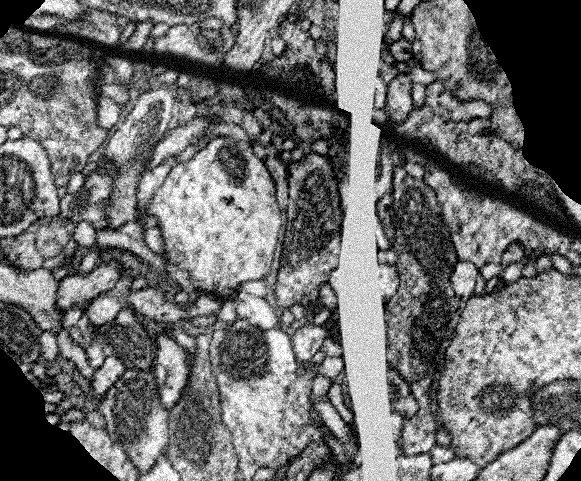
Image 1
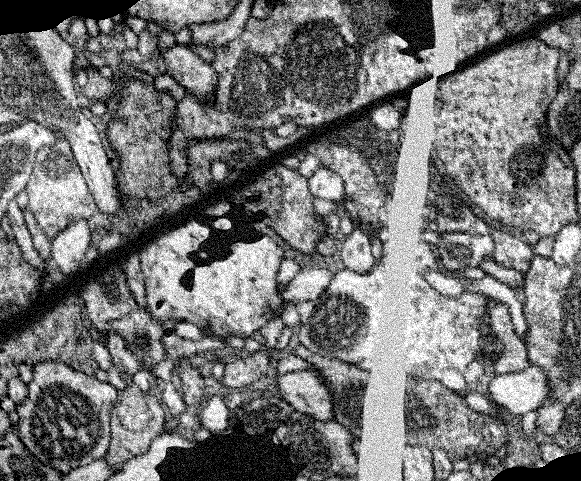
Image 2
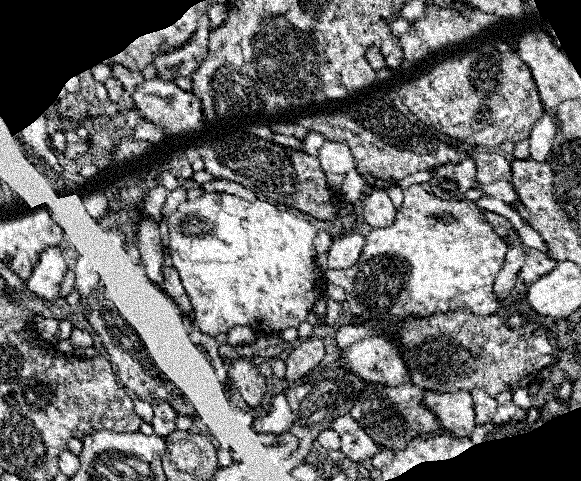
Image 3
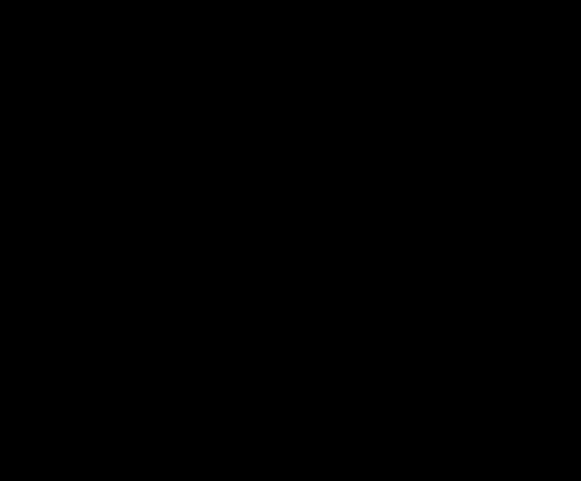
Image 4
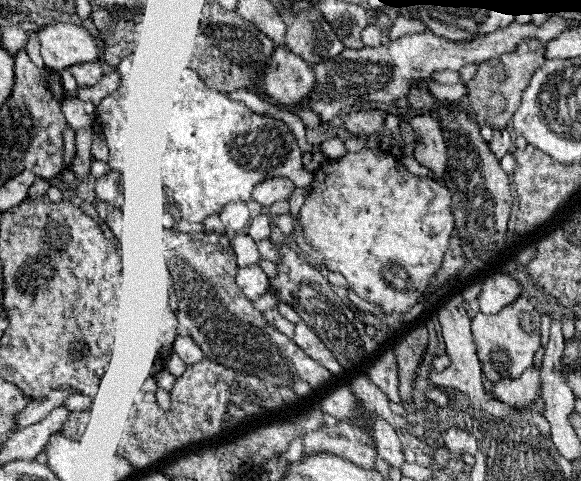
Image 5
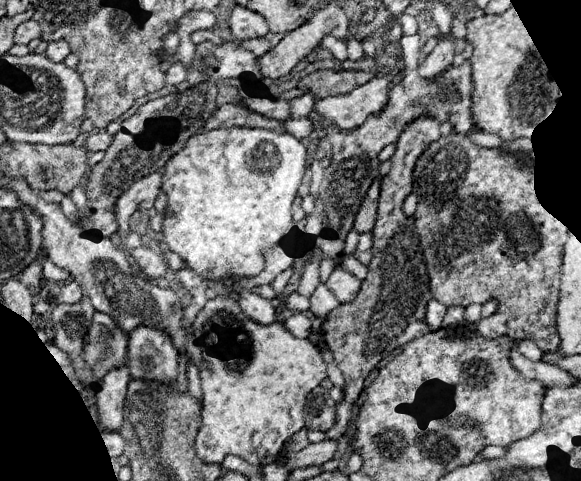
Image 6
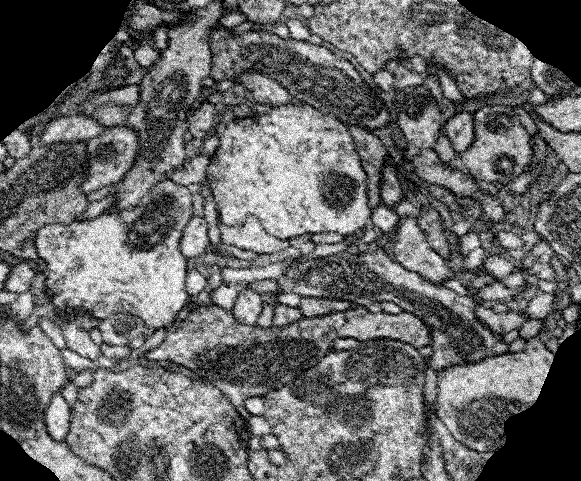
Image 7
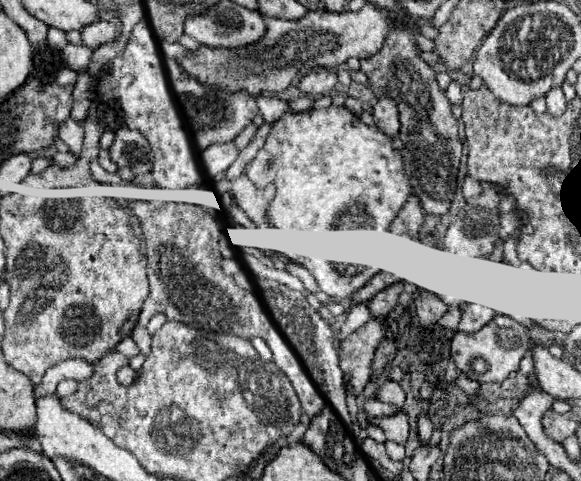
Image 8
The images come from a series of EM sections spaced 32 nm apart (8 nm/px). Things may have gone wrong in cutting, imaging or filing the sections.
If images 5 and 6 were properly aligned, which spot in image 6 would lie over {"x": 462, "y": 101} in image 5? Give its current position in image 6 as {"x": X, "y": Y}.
{"x": 84, "y": 190}

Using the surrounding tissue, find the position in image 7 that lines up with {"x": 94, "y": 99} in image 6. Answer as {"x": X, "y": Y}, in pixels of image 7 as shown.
{"x": 336, "y": 11}

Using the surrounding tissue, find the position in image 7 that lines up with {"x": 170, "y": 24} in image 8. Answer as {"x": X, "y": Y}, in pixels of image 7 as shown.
{"x": 68, "y": 201}

